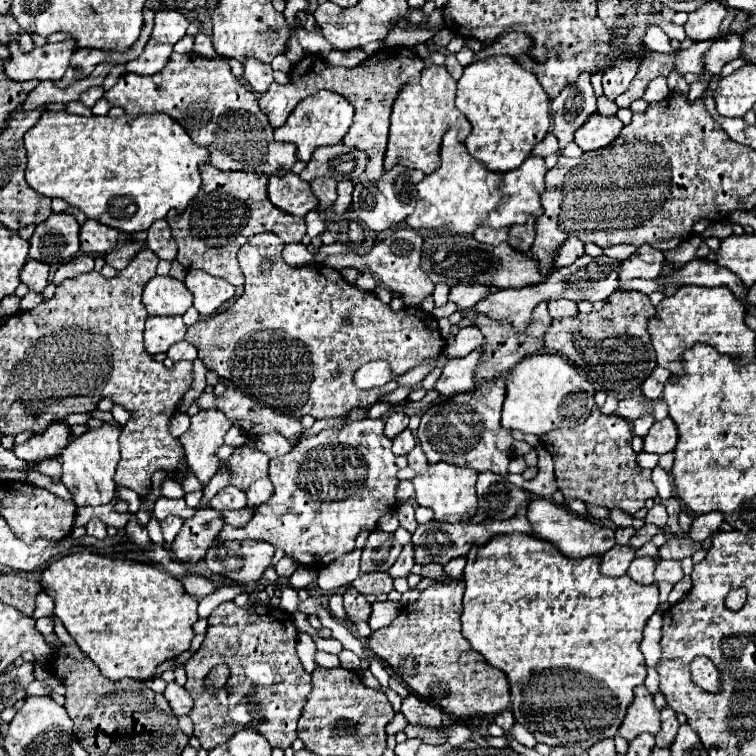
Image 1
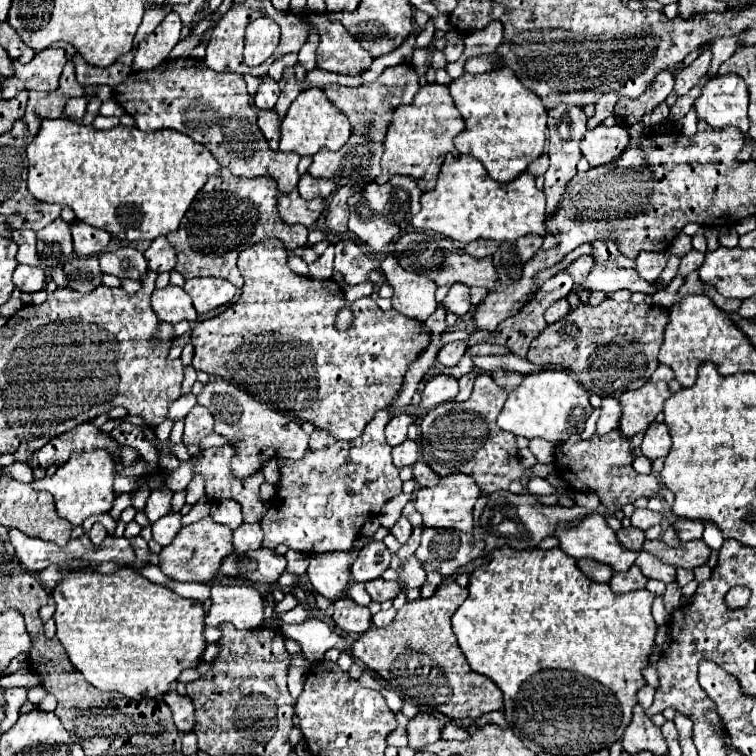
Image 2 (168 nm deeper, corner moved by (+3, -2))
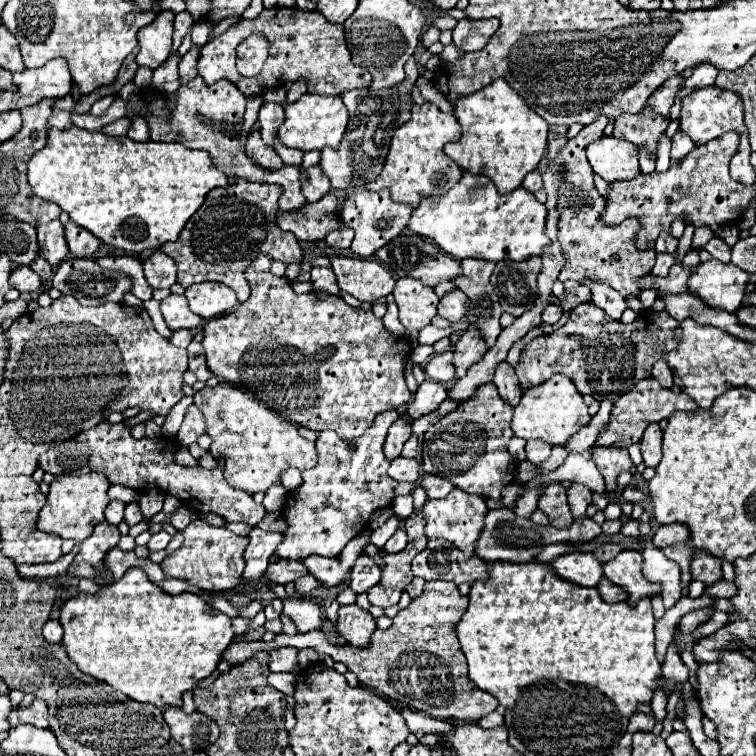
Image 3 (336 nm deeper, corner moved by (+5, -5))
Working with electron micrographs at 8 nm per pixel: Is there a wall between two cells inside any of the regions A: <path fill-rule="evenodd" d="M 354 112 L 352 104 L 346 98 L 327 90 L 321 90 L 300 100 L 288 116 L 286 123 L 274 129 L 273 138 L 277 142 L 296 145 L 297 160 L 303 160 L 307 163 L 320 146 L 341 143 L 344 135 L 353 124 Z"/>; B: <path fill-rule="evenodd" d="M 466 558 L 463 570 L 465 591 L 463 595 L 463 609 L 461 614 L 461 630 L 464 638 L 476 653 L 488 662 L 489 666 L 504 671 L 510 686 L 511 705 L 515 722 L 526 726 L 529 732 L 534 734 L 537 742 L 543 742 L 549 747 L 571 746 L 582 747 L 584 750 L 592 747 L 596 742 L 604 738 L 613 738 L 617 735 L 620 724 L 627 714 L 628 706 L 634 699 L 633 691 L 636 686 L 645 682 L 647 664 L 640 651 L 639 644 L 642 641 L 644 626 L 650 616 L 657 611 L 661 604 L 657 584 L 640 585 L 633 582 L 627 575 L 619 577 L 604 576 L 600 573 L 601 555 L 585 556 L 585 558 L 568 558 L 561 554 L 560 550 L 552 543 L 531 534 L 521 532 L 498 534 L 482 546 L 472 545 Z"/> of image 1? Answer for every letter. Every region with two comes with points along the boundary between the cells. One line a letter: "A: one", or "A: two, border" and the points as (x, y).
A: one
B: one

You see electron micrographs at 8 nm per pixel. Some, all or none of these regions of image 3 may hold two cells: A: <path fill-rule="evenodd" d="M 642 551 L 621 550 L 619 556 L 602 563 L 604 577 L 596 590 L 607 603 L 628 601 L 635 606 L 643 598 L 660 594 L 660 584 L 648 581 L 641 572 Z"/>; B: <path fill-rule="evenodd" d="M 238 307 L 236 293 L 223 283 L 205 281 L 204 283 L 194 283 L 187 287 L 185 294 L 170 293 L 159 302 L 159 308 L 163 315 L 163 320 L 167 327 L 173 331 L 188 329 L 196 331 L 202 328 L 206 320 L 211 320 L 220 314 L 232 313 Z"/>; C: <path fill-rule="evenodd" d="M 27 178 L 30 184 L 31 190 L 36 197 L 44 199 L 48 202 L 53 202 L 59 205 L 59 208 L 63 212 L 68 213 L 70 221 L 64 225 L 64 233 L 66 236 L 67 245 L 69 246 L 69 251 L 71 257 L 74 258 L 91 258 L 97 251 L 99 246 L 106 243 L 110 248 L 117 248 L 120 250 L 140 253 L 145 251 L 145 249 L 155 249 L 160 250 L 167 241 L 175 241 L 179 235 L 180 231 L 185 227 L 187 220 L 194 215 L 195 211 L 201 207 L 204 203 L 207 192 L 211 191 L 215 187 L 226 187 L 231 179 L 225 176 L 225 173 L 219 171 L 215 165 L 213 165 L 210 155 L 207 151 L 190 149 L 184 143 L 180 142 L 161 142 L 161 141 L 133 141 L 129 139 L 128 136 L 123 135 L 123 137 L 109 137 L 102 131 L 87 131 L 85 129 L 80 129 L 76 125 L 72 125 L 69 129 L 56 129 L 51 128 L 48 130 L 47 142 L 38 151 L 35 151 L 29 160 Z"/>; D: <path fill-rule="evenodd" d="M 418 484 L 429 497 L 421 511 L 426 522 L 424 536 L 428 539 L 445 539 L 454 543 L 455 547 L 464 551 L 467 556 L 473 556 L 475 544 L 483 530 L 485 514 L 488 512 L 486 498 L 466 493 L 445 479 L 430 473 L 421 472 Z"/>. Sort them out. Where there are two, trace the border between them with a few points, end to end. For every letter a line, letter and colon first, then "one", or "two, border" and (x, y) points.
A: two, border (604, 577), (621, 586), (628, 593), (628, 600)
B: two, border (185, 294), (188, 307), (204, 321)
C: two, border (70, 221), (83, 226), (102, 242)
D: two, border (453, 485), (446, 495), (438, 498), (429, 498)

